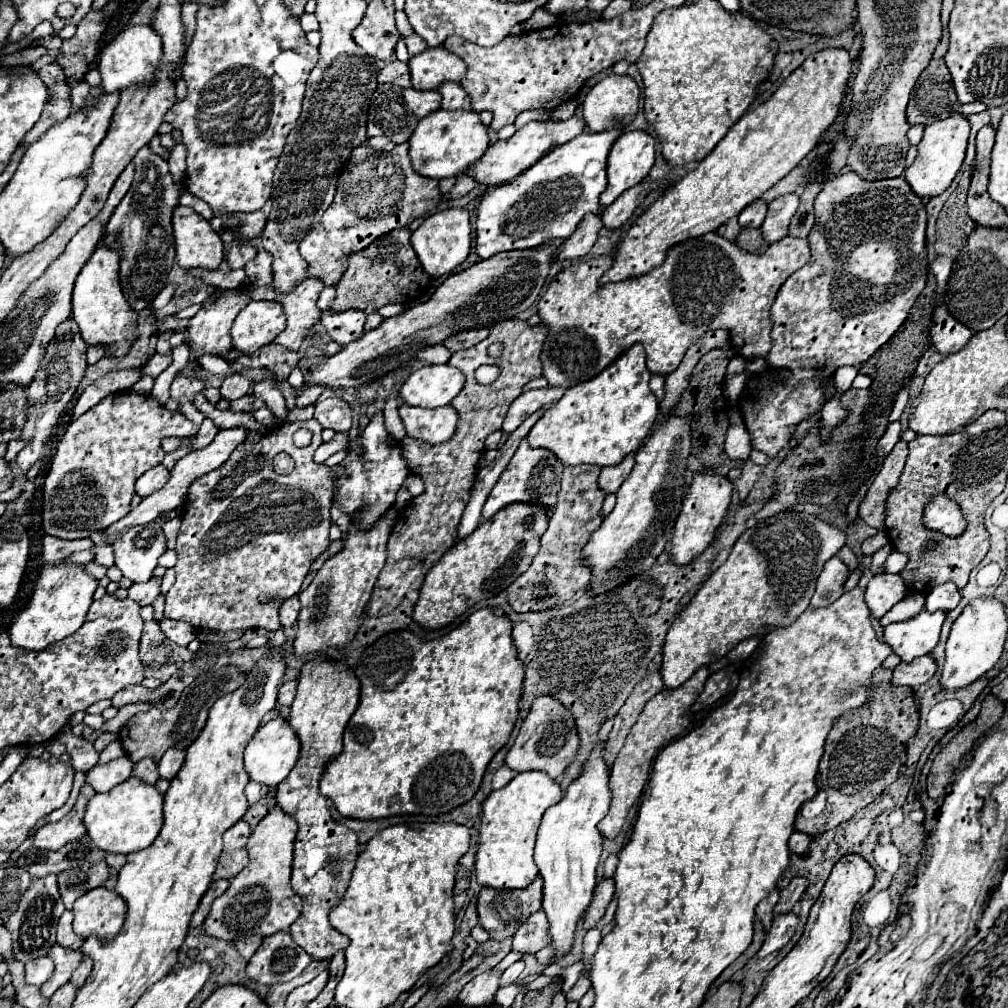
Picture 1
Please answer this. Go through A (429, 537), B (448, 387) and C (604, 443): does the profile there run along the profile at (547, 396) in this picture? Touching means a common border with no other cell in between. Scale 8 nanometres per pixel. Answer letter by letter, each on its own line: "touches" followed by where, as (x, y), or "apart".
A: touches (508, 408)
B: apart
C: touches (557, 399)

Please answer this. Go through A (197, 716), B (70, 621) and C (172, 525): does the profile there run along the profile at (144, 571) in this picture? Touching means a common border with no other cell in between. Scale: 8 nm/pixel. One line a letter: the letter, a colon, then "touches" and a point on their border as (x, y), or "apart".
A: apart
B: apart
C: touches (164, 537)

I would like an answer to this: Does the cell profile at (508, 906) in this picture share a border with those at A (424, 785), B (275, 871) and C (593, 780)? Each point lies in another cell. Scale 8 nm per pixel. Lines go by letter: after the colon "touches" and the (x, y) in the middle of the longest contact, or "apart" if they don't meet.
A: apart
B: apart
C: touches (542, 890)

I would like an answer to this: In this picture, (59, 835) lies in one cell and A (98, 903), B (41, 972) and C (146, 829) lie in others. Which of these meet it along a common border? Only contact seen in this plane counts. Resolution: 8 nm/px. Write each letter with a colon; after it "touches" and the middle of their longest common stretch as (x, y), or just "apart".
A: apart
B: apart
C: touches (84, 812)

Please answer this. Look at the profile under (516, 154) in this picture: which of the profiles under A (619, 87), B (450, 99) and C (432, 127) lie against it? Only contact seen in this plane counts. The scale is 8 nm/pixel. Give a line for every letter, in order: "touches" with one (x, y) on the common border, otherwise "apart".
A: touches (584, 121)
B: apart
C: touches (479, 157)

